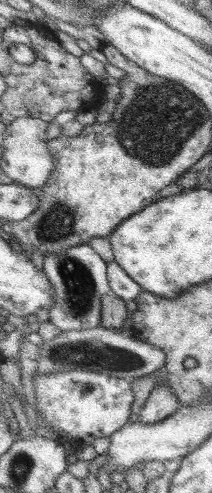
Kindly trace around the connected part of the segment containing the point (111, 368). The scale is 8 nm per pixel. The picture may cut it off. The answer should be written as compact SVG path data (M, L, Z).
M101 325L94 327L93 329L87 329L82 331L60 332L59 336L55 337L55 339L53 339L52 341L43 342L43 344L41 344L39 348L40 348L40 356L37 361L39 363L39 366L37 368L33 381L37 376L40 376L41 374L79 369L79 370L91 370L92 372L95 372L95 373L101 372L111 377L123 378L124 380L127 380L128 382L132 382L134 378L143 377L147 374L157 371L158 369L161 369L163 367L163 364L165 363L165 358L166 358L164 351L161 351L161 349L159 349L158 347L155 347L154 345L134 339L133 337L131 337L129 332L128 333L125 333L123 331L117 332L114 330L105 329Z

